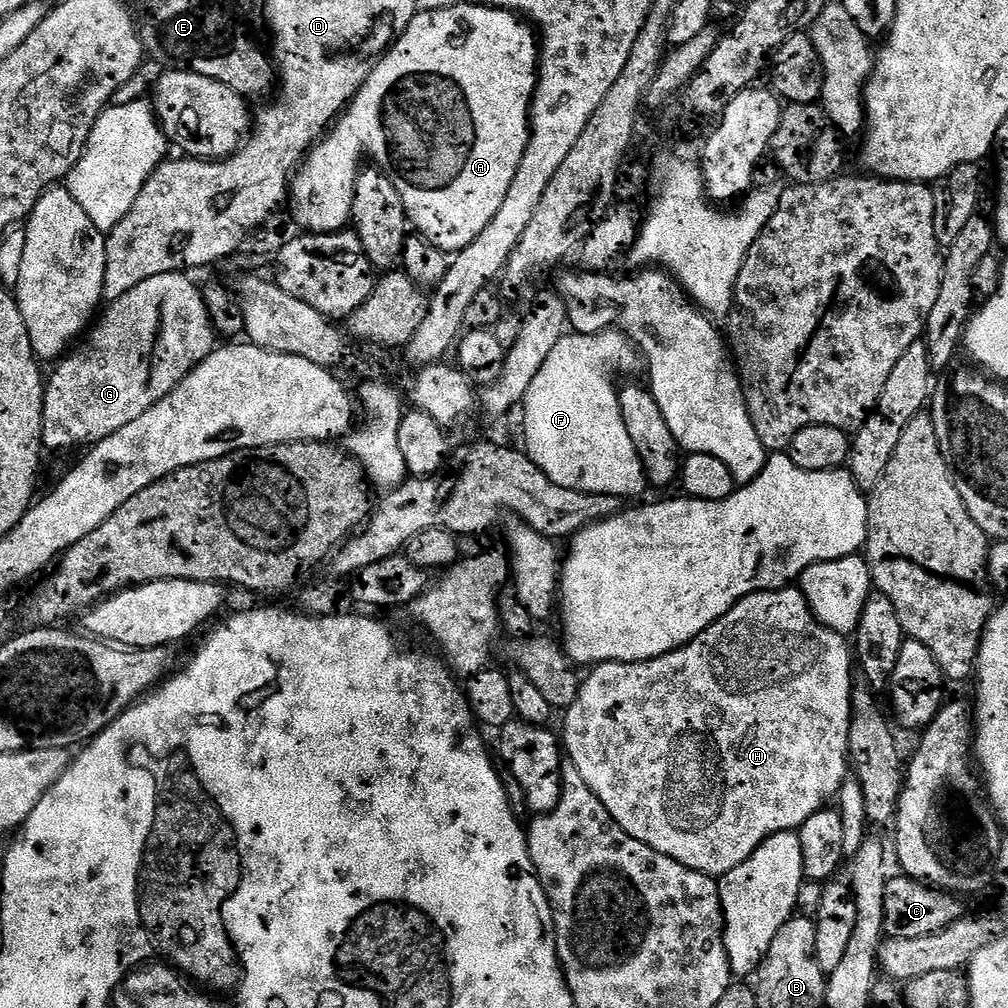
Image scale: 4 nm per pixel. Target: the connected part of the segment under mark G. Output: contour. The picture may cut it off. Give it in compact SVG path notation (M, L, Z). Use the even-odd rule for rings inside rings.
M171 272L154 274L154 278L138 282L134 290L126 290L122 298L111 301L108 309L105 307L99 313L83 343L53 367L57 368L47 377L42 410L45 449L76 448L79 444L91 446L110 438L110 434L122 430L122 426L130 426L134 418L142 418L150 406L162 402L166 394L173 392L213 352L218 337L212 331L210 314L206 314L201 285L196 285L190 277L182 272Z

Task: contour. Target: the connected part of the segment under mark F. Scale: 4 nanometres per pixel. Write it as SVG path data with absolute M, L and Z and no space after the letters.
M619 330L599 332L593 336L566 334L558 342L558 346L554 346L554 350L550 350L550 358L546 358L546 362L542 362L542 370L538 370L538 378L534 378L534 382L530 382L530 390L526 394L522 405L525 444L523 444L523 447L526 449L529 458L542 470L542 474L546 474L546 478L550 478L550 482L554 482L558 486L566 486L566 490L578 490L579 492L589 492L590 494L610 494L621 498L643 494L644 488L646 489L644 467L634 450L634 442L630 442L630 434L626 434L626 422L622 422L622 410L620 409L620 393L617 385L612 385L612 371L615 370L616 364L622 371L632 372L636 368L636 360L638 364L638 349L636 345Z

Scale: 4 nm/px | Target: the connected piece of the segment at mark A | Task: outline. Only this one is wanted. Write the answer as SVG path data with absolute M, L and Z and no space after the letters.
M459 2L448 9L417 12L408 29L400 35L400 39L372 67L371 74L366 78L366 82L358 90L358 94L352 99L351 104L344 109L340 119L308 153L298 171L293 175L290 181L290 205L292 204L293 218L304 227L301 229L308 234L338 232L347 229L352 219L356 178L362 171L360 159L363 156L369 156L372 159L369 161L374 162L375 167L391 176L404 203L409 225L425 240L429 240L434 247L441 248L443 252L455 254L462 251L466 246L470 246L470 242L474 242L474 238L478 238L478 234L482 234L482 230L486 230L486 226L490 226L494 214L498 214L498 206L502 206L502 198L506 198L506 190L510 190L510 182L514 182L518 162L522 162L528 145L532 96L536 92L537 75L538 36L517 13L506 12L502 8L488 8L482 2L476 2L476 4Z

